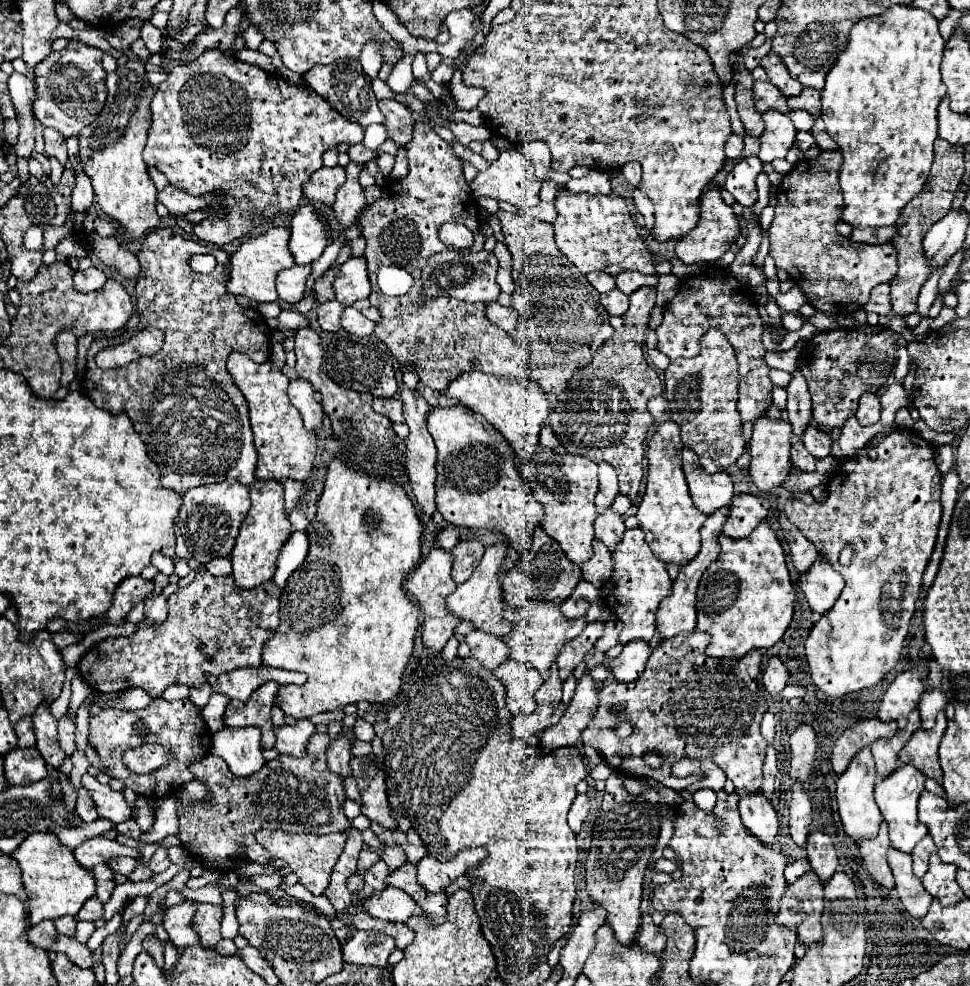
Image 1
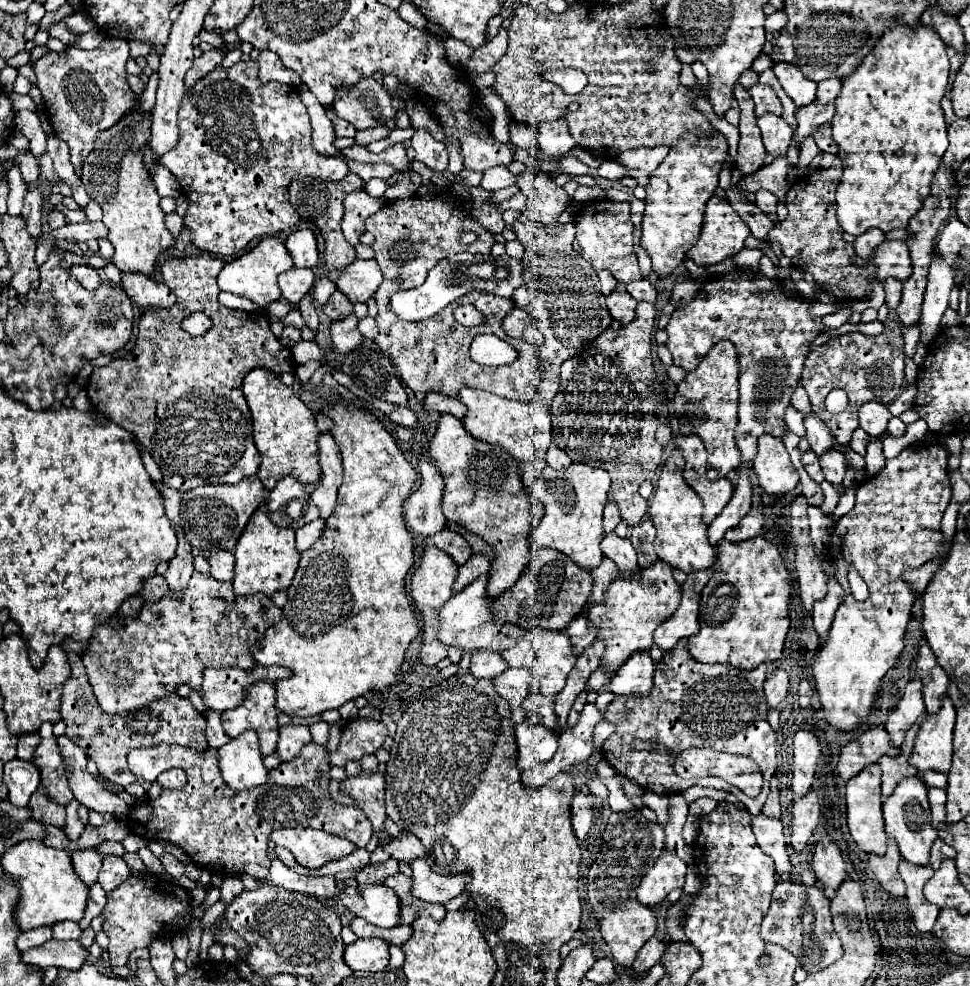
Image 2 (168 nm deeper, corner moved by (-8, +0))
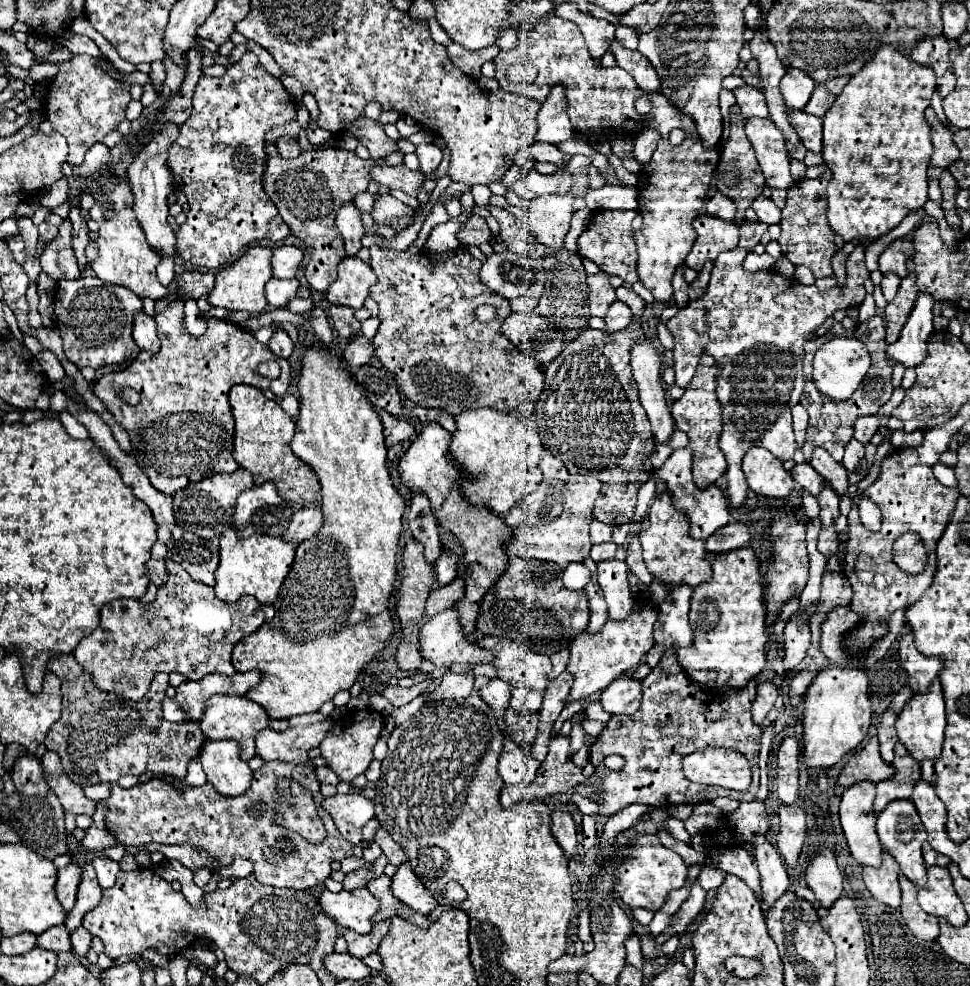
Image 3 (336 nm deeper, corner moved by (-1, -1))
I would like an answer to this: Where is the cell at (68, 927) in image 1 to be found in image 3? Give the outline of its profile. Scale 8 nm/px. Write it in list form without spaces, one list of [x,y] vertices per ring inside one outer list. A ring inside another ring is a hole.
[[[63,924],[53,926],[49,930],[45,930],[41,936],[37,936],[37,948],[43,950],[51,950],[51,952],[69,952],[71,950],[71,940],[69,940],[69,932],[65,930]]]

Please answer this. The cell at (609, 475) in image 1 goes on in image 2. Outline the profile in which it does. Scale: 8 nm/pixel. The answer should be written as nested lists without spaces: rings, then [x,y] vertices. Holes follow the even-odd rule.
[[[606,503],[604,507],[604,531],[610,533],[620,523],[620,511],[616,503]]]

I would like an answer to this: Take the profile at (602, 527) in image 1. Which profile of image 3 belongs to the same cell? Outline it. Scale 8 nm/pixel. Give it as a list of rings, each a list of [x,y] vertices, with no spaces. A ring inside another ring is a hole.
[[[607,560],[597,564],[597,582],[609,606],[609,618],[623,622],[633,612],[633,596],[627,582],[627,564],[623,560]]]

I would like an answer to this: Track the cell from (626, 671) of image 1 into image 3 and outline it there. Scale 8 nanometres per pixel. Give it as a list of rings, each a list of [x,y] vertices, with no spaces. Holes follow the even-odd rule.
[[[629,676],[617,678],[601,692],[599,702],[609,714],[633,714],[641,702],[641,682]]]

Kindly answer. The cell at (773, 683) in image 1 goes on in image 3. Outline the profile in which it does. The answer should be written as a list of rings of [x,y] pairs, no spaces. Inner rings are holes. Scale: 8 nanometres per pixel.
[[[761,682],[757,686],[757,698],[753,702],[753,722],[757,722],[757,726],[761,726],[761,722],[767,718],[767,712],[773,708],[777,696],[779,696],[779,690],[775,684]]]

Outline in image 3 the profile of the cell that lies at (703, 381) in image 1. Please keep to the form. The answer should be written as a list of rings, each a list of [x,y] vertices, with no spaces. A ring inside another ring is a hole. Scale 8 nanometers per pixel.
[[[703,356],[699,360],[697,372],[695,372],[689,388],[685,390],[683,398],[673,402],[673,406],[671,406],[671,416],[675,420],[675,428],[689,436],[687,448],[693,452],[693,482],[701,490],[711,486],[727,470],[725,458],[717,444],[717,438],[721,434],[721,408],[719,408],[721,404],[717,402],[717,396],[715,396],[715,374],[717,374],[717,366],[715,366],[713,358]]]

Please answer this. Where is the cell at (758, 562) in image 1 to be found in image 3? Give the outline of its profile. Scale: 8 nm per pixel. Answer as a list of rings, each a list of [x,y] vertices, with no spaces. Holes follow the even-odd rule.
[[[751,548],[707,554],[707,562],[713,568],[713,578],[707,586],[697,586],[691,596],[691,628],[695,640],[689,648],[677,648],[677,662],[687,678],[699,686],[741,690],[767,666],[761,568]]]

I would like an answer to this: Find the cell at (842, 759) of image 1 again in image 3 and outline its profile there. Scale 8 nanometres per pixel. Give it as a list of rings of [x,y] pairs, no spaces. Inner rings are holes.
[[[871,738],[861,750],[857,750],[849,762],[845,764],[845,768],[839,774],[839,784],[843,788],[849,788],[857,782],[869,780],[869,782],[881,782],[887,778],[893,778],[895,768],[885,764],[881,754],[879,754],[879,742],[877,738]]]

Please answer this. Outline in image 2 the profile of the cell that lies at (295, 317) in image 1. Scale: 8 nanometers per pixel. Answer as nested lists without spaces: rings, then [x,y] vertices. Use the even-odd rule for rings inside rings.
[[[286,325],[284,331],[282,331],[282,337],[280,337],[280,343],[284,347],[292,347],[298,341],[300,341],[300,329],[294,327],[294,325]]]

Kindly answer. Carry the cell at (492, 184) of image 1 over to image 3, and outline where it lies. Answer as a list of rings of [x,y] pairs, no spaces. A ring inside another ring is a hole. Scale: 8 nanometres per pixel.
[[[567,192],[565,196],[547,194],[529,202],[531,208],[525,224],[529,232],[537,238],[537,242],[553,250],[563,248],[565,234],[569,232],[569,220],[573,216],[573,202],[575,200],[571,192]]]

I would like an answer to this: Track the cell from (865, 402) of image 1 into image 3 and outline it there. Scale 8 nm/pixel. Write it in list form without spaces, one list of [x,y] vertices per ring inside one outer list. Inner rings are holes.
[[[879,416],[859,418],[859,420],[855,422],[855,426],[853,426],[853,430],[855,430],[853,438],[859,440],[861,444],[867,444],[867,442],[871,440],[871,436],[879,430],[879,426],[881,426],[881,418],[879,418]]]

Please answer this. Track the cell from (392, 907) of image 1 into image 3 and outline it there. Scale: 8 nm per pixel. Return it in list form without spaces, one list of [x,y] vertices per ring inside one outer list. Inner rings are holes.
[[[367,888],[361,890],[341,890],[337,894],[321,892],[321,910],[329,914],[343,928],[351,928],[359,934],[367,934],[371,928],[371,916],[379,910],[377,900]]]

